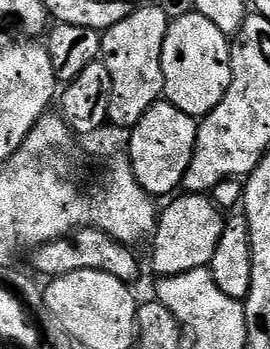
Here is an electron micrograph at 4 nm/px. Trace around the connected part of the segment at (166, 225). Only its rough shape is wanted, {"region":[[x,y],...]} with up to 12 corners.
{"region":[[202,193],[159,210],[155,276],[209,268],[225,214]]}

